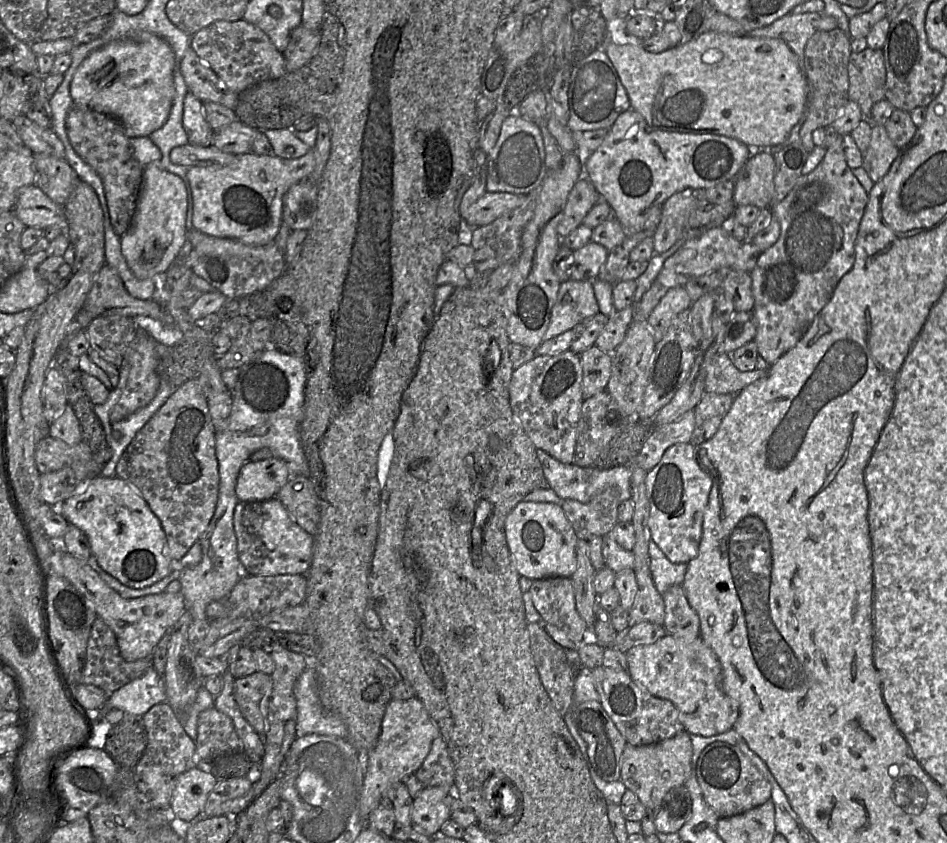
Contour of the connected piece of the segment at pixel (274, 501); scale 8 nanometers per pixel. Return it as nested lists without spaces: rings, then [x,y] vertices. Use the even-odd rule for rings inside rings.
[[[277,498],[238,502],[233,514],[237,553],[243,572],[249,575],[303,574],[313,554],[313,536],[303,530]]]

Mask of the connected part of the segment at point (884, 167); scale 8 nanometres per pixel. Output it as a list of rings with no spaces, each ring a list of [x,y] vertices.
[[[873,124],[862,165],[873,183],[885,176],[898,154],[899,149],[889,138],[884,125]]]

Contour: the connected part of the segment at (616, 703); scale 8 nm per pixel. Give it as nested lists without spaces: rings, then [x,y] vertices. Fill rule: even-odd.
[[[605,666],[593,669],[600,703],[625,738],[627,744],[654,744],[685,731],[676,706],[669,700],[655,697],[633,681],[628,671],[615,671]]]

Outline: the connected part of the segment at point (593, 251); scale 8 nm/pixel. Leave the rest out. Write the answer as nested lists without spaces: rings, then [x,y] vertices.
[[[593,241],[574,251],[570,279],[594,282],[606,262],[608,254],[609,251],[604,246]]]

